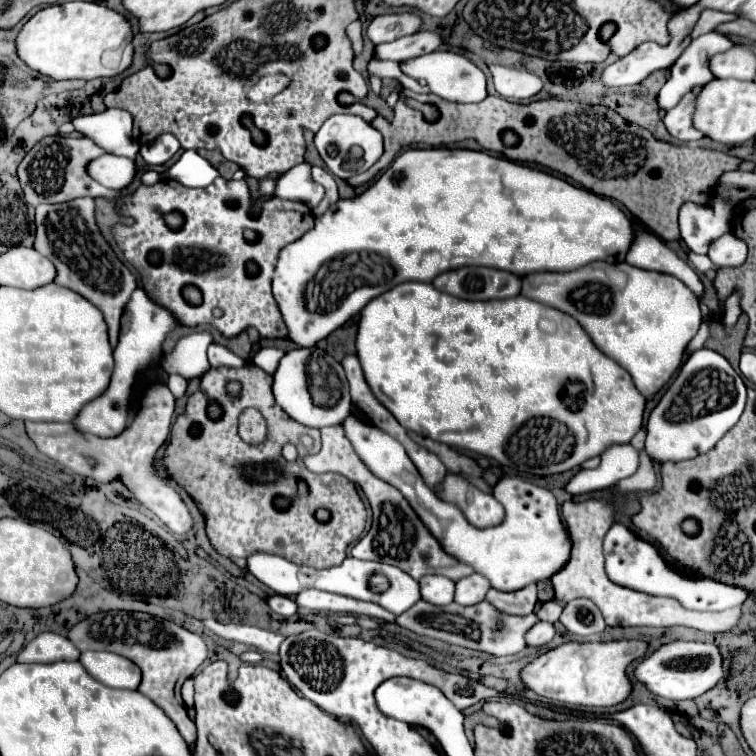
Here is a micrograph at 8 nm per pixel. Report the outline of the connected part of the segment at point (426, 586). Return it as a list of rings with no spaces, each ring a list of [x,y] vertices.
[[[425,575],[419,579],[421,599],[431,601],[431,605],[449,605],[453,601],[455,583],[441,575]]]

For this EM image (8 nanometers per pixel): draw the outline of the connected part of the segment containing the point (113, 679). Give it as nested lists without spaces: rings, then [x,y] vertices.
[[[83,651],[79,663],[91,677],[113,689],[137,689],[141,683],[139,667],[117,653]]]

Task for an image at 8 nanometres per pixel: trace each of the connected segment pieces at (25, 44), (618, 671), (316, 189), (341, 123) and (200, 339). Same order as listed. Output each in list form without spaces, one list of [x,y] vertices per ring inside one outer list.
[[[87,1],[49,5],[37,11],[15,39],[19,59],[51,79],[97,79],[123,73],[131,65],[131,25],[119,13]]]
[[[609,641],[609,643],[563,643],[521,671],[521,681],[539,697],[585,707],[611,707],[627,699],[631,683],[625,669],[631,661],[643,657],[645,641]]]
[[[301,163],[277,177],[273,197],[301,201],[309,209],[315,209],[323,199],[323,187],[311,179],[311,165]]]
[[[331,115],[315,133],[315,147],[335,177],[351,179],[367,171],[383,155],[383,135],[359,115]]]
[[[195,331],[181,337],[171,353],[163,355],[161,369],[169,375],[177,373],[183,379],[199,379],[211,369],[205,349],[213,343],[213,335],[209,331]]]

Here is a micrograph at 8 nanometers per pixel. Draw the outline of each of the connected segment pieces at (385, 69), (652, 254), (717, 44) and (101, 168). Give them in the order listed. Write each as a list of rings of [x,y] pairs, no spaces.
[[[371,59],[367,71],[369,71],[369,77],[379,77],[379,79],[391,77],[391,79],[397,79],[403,87],[407,87],[407,89],[411,89],[411,91],[417,91],[417,93],[427,93],[427,91],[429,91],[427,87],[421,87],[415,79],[407,77],[407,75],[399,69],[399,63],[395,63],[395,61]]]
[[[633,223],[633,229],[635,229],[635,237],[633,237],[633,243],[627,251],[625,263],[633,265],[633,267],[639,267],[639,269],[649,269],[649,271],[675,275],[695,295],[701,295],[703,285],[701,285],[697,273],[685,261],[681,261],[657,235],[649,233],[639,223]]]
[[[715,31],[693,39],[691,45],[673,63],[671,75],[663,85],[663,89],[659,91],[659,97],[657,97],[659,109],[663,111],[673,109],[683,99],[683,93],[689,93],[695,87],[703,87],[707,81],[711,81],[713,75],[707,69],[709,57],[713,57],[715,53],[725,52],[731,47],[733,47],[733,41]]]
[[[105,153],[87,165],[87,175],[109,189],[125,189],[135,177],[135,161]]]

